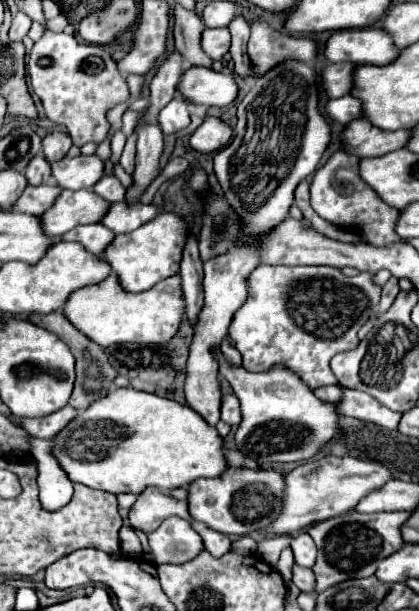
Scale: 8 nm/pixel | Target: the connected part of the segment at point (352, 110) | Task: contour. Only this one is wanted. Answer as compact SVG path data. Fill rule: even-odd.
M347 94L347 96L341 96L337 100L329 100L325 104L325 114L333 122L339 122L339 124L345 126L355 118L361 118L361 102Z

